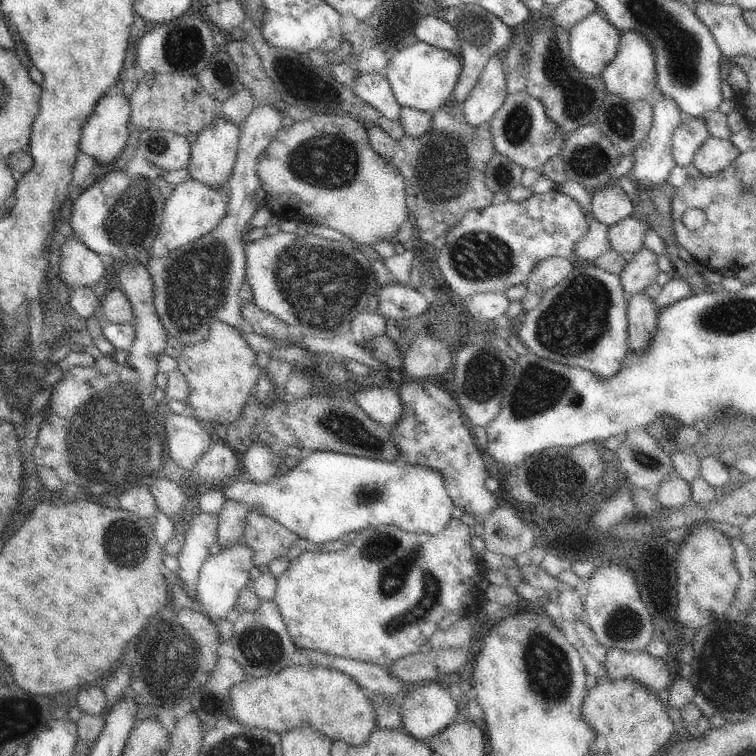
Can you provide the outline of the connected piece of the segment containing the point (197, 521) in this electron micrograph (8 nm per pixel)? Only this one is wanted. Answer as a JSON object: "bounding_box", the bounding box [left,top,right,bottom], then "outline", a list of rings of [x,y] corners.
{"bounding_box":[178,512,219,592],"outline":[[[199,512],[187,532],[181,553],[178,579],[189,591],[194,592],[199,570],[210,555],[210,547],[218,540],[219,514]]]}

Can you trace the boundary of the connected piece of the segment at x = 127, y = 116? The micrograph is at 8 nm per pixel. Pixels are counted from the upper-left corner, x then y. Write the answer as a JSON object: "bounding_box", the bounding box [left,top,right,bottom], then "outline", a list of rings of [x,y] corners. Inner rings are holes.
{"bounding_box":[79,90,131,164],"outline":[[[121,90],[118,94],[102,96],[88,122],[83,126],[79,150],[94,156],[95,160],[102,164],[108,164],[110,160],[115,160],[127,145],[131,131],[131,112],[131,100],[127,99]]]}

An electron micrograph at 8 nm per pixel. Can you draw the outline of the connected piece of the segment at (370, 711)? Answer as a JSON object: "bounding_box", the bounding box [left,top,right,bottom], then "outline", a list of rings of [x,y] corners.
{"bounding_box":[228,661,378,744],"outline":[[[297,661],[284,670],[265,677],[245,678],[232,687],[229,695],[231,711],[228,719],[277,735],[296,727],[310,725],[316,731],[329,736],[333,742],[342,740],[348,744],[364,744],[364,740],[368,740],[368,736],[372,734],[374,729],[378,728],[377,712],[372,707],[371,698],[365,695],[365,690],[361,689],[351,676],[334,669],[317,667],[304,662]]]}

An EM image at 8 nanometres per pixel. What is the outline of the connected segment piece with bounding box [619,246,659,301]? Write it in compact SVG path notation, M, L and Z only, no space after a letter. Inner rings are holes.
M644 246L640 247L619 274L626 300L629 301L635 294L644 291L646 286L654 283L658 273L658 255Z

